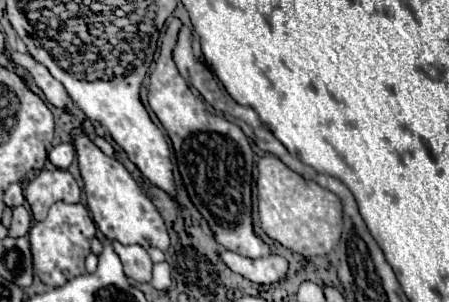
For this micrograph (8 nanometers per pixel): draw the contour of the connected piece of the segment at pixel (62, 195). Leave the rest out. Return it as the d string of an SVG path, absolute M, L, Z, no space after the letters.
M41 171L25 189L25 199L33 211L35 221L43 221L53 203L77 203L81 189L69 171Z

